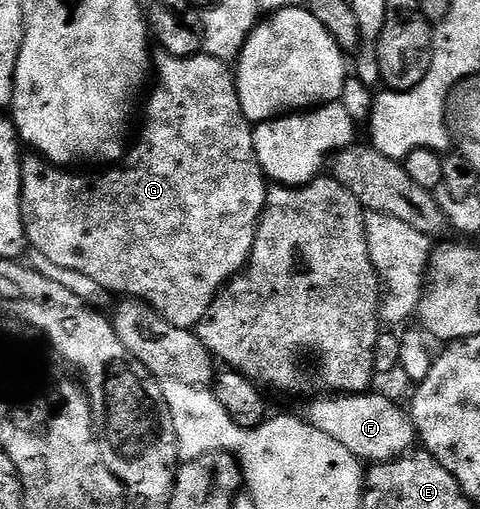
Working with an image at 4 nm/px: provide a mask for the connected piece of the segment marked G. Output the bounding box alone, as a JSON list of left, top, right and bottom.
[21,53,271,329]

